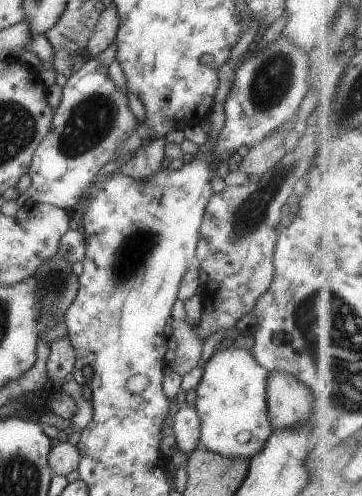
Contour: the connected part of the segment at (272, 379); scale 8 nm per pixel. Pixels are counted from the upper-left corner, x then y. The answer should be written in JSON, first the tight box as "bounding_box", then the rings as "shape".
{"bounding_box":[266,372,312,430],"shape":[[[267,372],[266,406],[272,430],[302,426],[312,416],[312,393],[286,372]]]}

